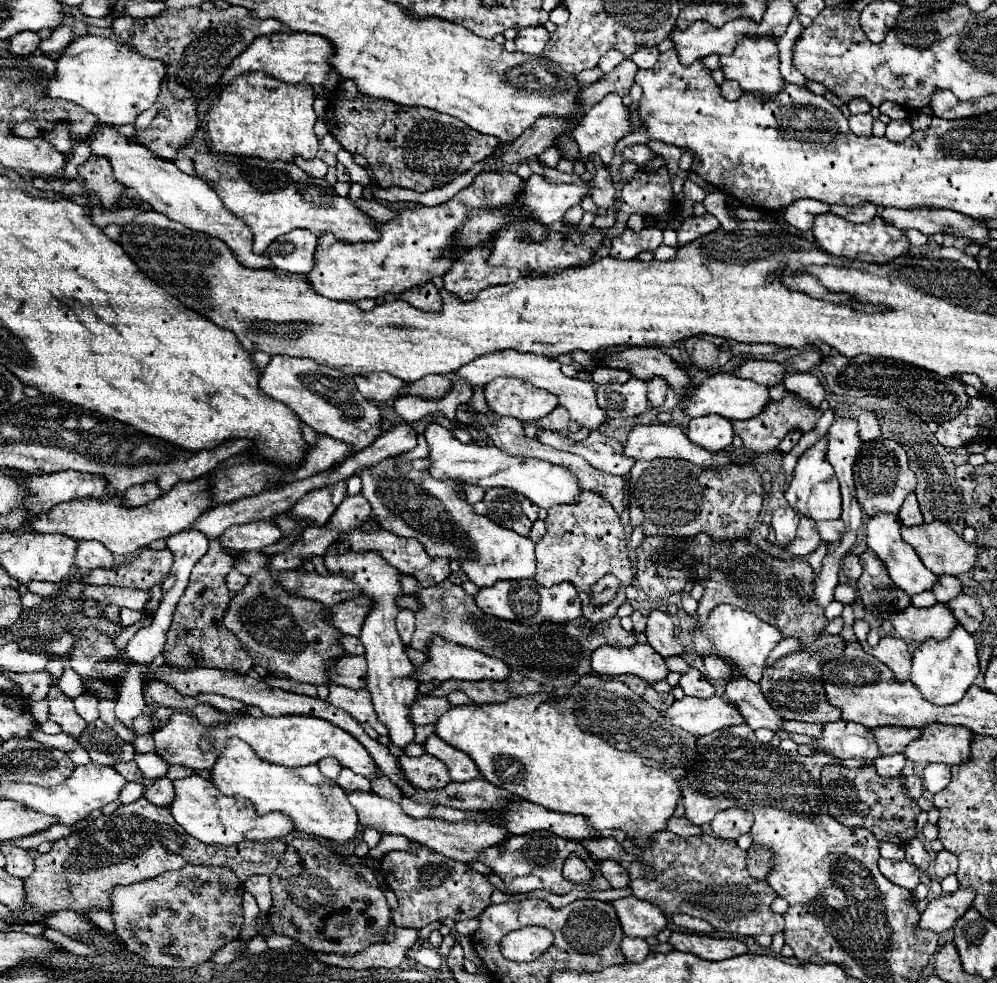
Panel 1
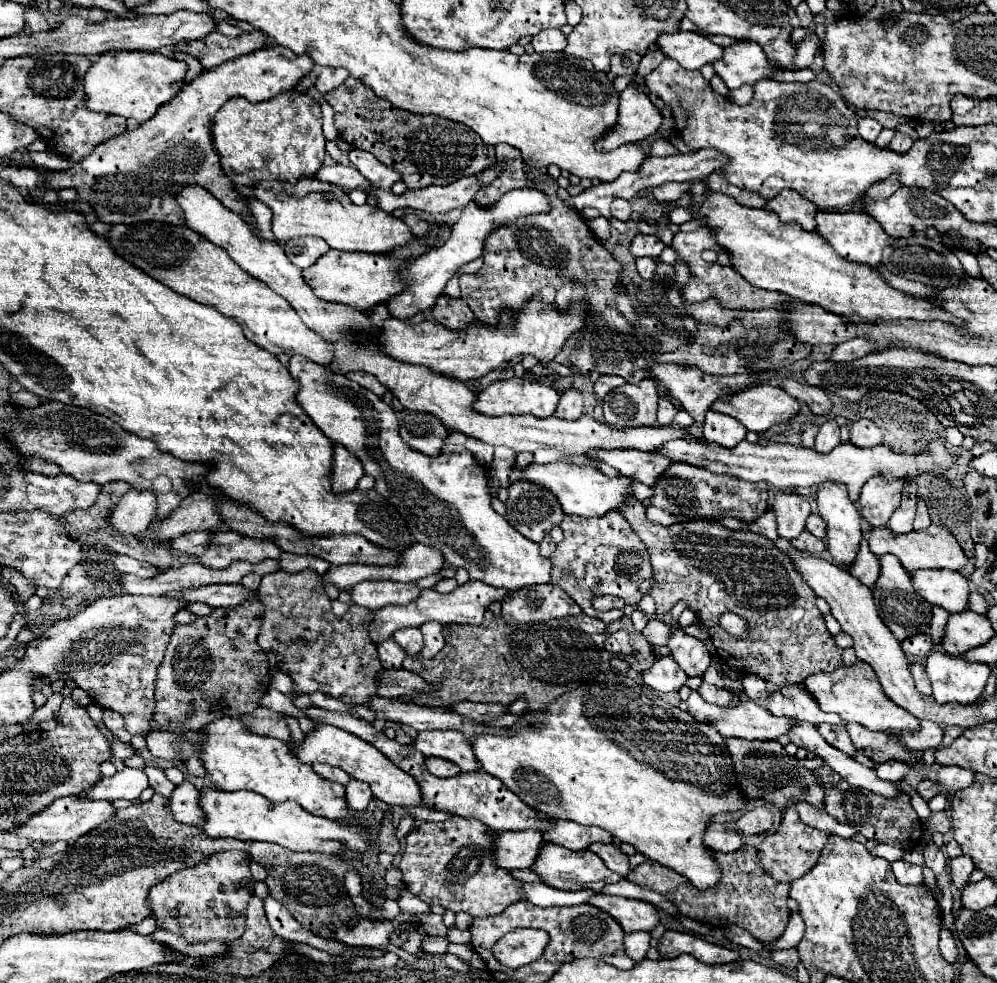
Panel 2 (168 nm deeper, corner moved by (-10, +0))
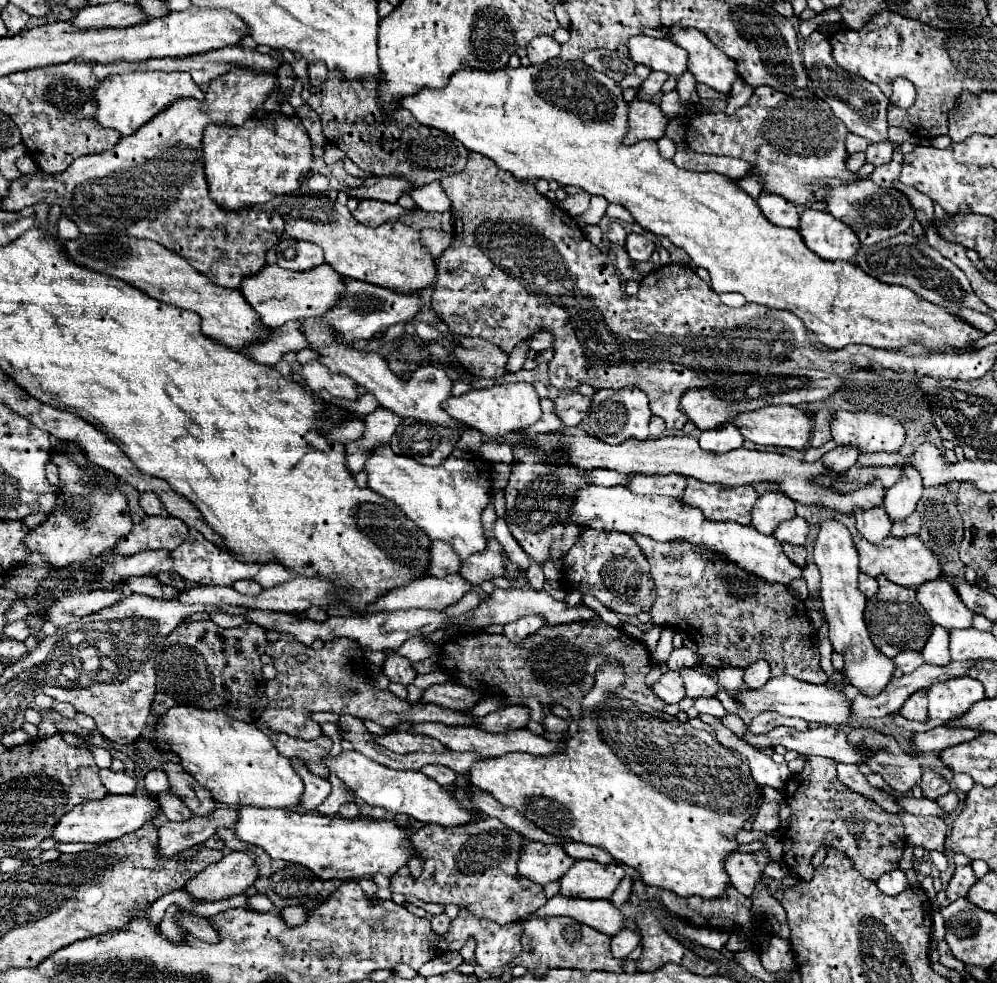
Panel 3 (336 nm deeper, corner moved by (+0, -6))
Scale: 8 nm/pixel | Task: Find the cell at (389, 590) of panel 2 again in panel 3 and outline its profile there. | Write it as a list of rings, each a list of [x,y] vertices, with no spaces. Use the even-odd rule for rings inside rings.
[[[448,574],[444,578],[420,578],[408,586],[396,588],[382,596],[368,612],[382,610],[408,610],[408,608],[430,608],[446,610],[448,606],[462,600],[466,592],[472,590],[472,584],[460,574]]]

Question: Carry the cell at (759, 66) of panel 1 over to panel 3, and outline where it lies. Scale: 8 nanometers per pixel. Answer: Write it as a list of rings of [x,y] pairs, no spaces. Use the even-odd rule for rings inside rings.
[[[672,24],[668,26],[668,40],[688,52],[688,72],[696,78],[696,82],[702,82],[722,94],[730,92],[738,78],[736,62],[716,48],[702,32]]]

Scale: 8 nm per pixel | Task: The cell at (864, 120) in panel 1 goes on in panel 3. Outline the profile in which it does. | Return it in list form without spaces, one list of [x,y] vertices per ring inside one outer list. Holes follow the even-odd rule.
[[[848,134],[848,136],[846,136],[846,152],[848,152],[848,154],[864,152],[866,146],[868,146],[866,138],[860,138],[860,136],[856,136],[856,134]]]

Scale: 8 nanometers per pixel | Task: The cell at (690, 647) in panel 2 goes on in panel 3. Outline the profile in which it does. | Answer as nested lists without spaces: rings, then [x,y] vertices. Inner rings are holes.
[[[684,668],[680,670],[680,676],[686,684],[686,696],[696,700],[696,698],[712,698],[718,692],[718,682],[712,676],[704,676],[702,670],[698,668]]]

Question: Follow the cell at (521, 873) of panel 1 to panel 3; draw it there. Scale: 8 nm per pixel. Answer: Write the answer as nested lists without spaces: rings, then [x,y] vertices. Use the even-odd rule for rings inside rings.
[[[576,860],[566,876],[558,880],[560,894],[566,898],[610,900],[624,876],[624,864],[620,862],[604,866],[592,860]]]

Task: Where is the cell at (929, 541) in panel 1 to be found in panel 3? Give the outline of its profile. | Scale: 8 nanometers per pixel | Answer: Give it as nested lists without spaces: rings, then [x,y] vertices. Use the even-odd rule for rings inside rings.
[[[888,536],[880,544],[872,544],[862,538],[856,542],[856,550],[860,554],[860,572],[864,572],[872,578],[878,578],[880,574],[884,574],[890,582],[894,582],[898,586],[916,588],[928,580],[936,580],[942,570],[938,556],[934,552],[930,552],[928,548],[924,548],[924,542],[920,540],[920,536],[906,536],[906,538]]]

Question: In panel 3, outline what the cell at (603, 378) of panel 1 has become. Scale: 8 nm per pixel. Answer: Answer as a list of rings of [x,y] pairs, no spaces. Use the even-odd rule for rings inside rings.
[[[560,392],[554,398],[554,406],[556,406],[556,416],[566,426],[578,426],[590,408],[590,398],[578,392]]]

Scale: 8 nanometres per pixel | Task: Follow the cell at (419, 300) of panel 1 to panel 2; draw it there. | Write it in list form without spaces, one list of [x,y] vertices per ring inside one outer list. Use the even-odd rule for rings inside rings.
[[[438,296],[434,308],[430,308],[434,320],[450,330],[462,330],[466,328],[468,322],[476,320],[474,314],[470,312],[468,304],[462,298],[452,298],[452,296]]]

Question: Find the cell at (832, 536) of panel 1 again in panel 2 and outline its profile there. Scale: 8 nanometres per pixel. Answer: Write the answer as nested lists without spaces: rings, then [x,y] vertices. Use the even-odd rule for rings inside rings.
[[[810,514],[810,518],[806,520],[806,530],[810,530],[816,538],[826,540],[826,524],[818,514]]]

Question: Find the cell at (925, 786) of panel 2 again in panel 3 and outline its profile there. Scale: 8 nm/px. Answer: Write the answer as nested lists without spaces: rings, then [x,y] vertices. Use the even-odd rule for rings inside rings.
[[[926,770],[926,772],[924,772],[924,778],[922,778],[922,792],[924,792],[926,798],[936,800],[936,798],[948,794],[950,788],[952,788],[950,782],[944,780],[940,774],[936,774],[936,772],[932,772],[932,770]]]

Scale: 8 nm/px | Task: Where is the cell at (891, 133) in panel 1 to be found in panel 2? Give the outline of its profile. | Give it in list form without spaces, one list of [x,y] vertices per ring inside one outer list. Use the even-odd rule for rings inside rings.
[[[896,132],[896,136],[894,136],[894,138],[892,138],[892,142],[888,144],[888,148],[892,148],[892,150],[896,150],[896,152],[908,152],[912,144],[914,144],[914,140],[912,140],[912,136],[908,136],[908,134],[900,134],[900,132]]]

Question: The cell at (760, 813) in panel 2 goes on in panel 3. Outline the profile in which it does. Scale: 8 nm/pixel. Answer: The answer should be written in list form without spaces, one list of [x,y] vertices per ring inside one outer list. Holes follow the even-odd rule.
[[[762,802],[756,818],[754,818],[754,830],[756,832],[772,832],[780,824],[780,806],[776,802]]]

